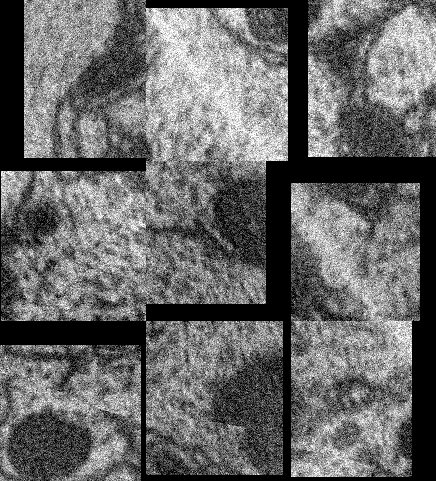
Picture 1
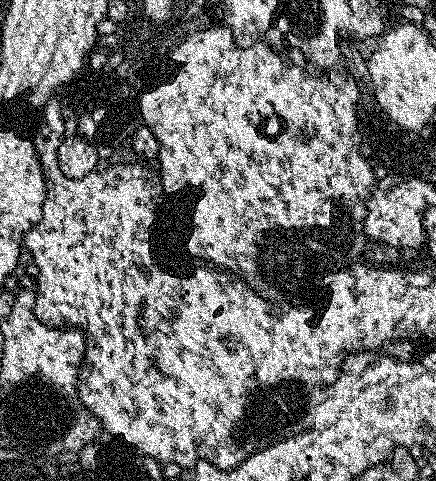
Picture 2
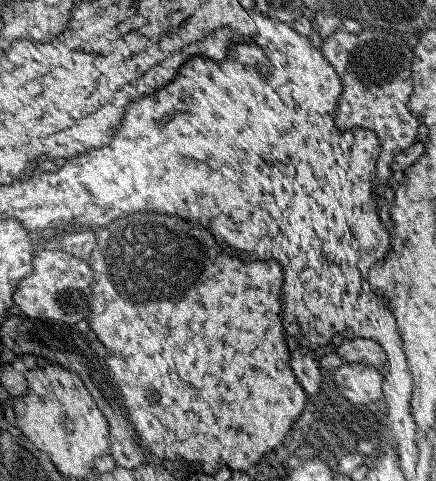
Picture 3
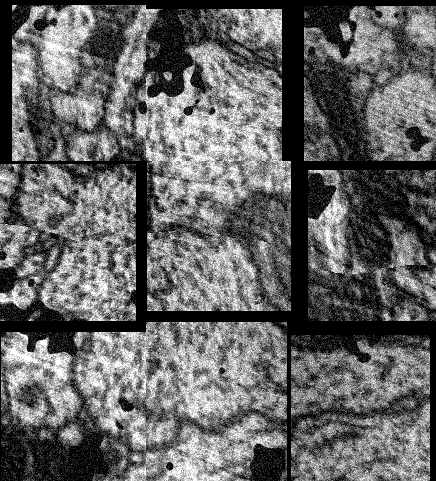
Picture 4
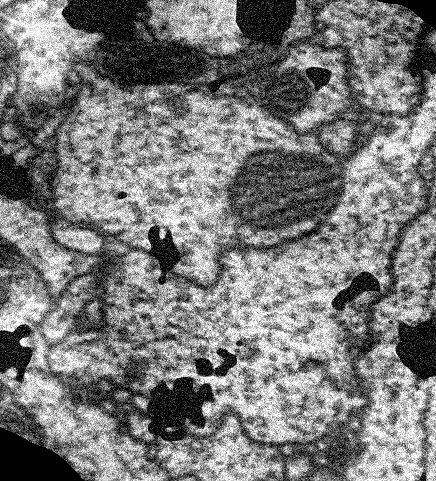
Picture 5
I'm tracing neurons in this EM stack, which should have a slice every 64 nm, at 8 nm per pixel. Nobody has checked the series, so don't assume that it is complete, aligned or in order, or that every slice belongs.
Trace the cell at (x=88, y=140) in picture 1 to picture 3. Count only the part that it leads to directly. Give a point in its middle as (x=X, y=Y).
(x=369, y=352)

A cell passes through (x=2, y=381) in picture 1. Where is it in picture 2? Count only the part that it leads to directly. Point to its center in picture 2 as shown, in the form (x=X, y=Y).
(x=4, y=303)

